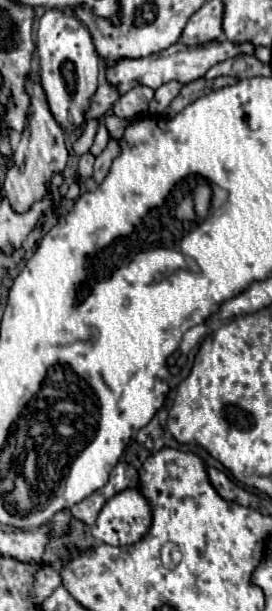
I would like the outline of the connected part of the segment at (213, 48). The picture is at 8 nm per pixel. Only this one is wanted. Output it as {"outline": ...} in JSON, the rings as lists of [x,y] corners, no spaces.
{"outline":[[[221,37],[221,39],[215,39],[215,41],[209,41],[209,43],[203,43],[203,45],[197,45],[197,47],[191,47],[191,45],[185,45],[181,41],[173,43],[171,47],[159,51],[159,53],[153,53],[153,55],[147,55],[147,57],[139,57],[139,59],[119,59],[115,61],[111,67],[105,67],[105,77],[107,81],[119,91],[119,95],[123,95],[125,91],[133,89],[135,85],[147,85],[151,89],[157,89],[169,81],[179,81],[179,83],[189,83],[189,81],[195,81],[195,79],[201,79],[213,65],[225,61],[225,59],[231,59],[235,57],[237,53],[253,53],[253,45],[251,43],[229,43],[229,39]]]}

